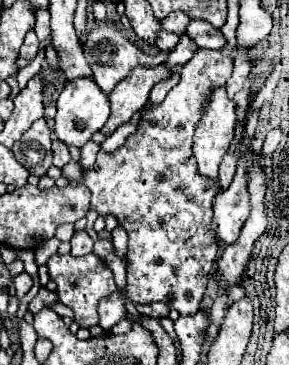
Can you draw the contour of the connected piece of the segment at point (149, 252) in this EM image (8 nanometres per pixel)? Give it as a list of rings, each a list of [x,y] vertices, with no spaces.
[[[197,49],[193,59],[183,65],[179,83],[167,93],[163,103],[147,103],[141,109],[141,121],[137,131],[131,133],[125,143],[107,153],[107,159],[97,171],[83,171],[77,161],[69,161],[61,171],[69,181],[83,181],[91,191],[91,209],[99,215],[115,215],[119,225],[129,235],[129,265],[127,265],[127,297],[133,303],[155,303],[163,301],[179,315],[193,315],[199,311],[203,291],[207,287],[207,277],[211,265],[219,253],[217,235],[211,231],[211,205],[221,185],[201,177],[197,173],[197,163],[193,157],[193,133],[201,119],[201,109],[205,99],[215,87],[223,87],[231,77],[233,59],[221,51]]]

